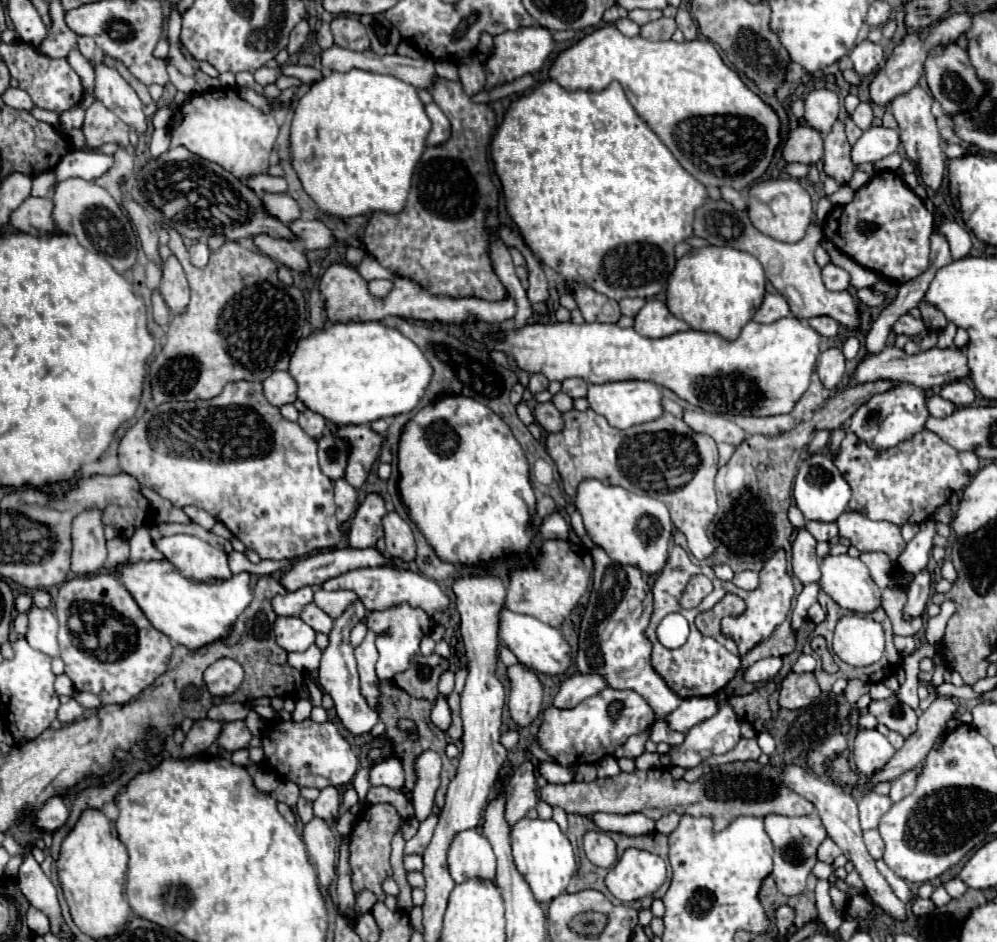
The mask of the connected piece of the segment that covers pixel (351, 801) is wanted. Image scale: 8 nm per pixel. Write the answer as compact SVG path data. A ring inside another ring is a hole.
M350 788L350 790L346 790L344 792L344 796L342 796L342 806L340 806L340 810L338 810L338 816L334 818L334 822L344 814L344 812L348 812L354 804L358 804L358 796L356 796L356 792Z

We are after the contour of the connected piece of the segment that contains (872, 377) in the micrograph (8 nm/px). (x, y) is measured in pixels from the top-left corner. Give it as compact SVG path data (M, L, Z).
M886 346L878 356L866 356L866 360L860 360L856 370L854 370L854 380L864 384L864 382L876 382L876 380L906 380L912 384L918 384L920 388L934 388L934 386L944 386L954 380L962 380L970 376L970 366L968 358L962 350L958 348L932 348L914 356L908 356L904 350L898 350L894 346Z

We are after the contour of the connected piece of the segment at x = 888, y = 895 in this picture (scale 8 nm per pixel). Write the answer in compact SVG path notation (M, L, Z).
M788 764L788 766L782 768L782 772L780 772L780 782L782 782L784 786L788 786L790 790L794 790L796 794L808 798L808 800L816 806L816 814L820 816L820 820L822 820L822 824L824 824L828 836L842 848L844 856L854 864L856 872L860 874L860 878L862 878L862 882L864 882L864 890L866 890L866 894L870 896L870 900L872 900L884 914L888 914L892 920L900 920L900 922L906 920L906 906L904 906L904 902L896 898L896 894L892 892L890 884L888 884L886 878L878 872L874 858L868 854L868 850L866 850L866 846L864 846L862 828L860 828L860 824L858 824L858 808L856 808L854 798L852 798L844 788L840 788L840 786L828 782L828 780L820 780L818 776L810 774L806 768L796 766L796 764Z

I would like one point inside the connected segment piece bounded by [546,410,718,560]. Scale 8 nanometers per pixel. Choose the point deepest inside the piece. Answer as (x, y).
(668, 460)

